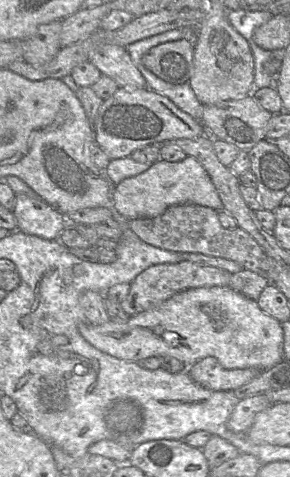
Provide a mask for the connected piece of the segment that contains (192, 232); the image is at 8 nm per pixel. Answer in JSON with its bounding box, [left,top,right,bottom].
[129,204,274,284]

